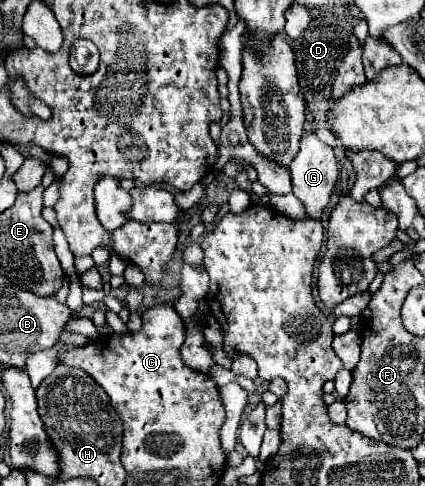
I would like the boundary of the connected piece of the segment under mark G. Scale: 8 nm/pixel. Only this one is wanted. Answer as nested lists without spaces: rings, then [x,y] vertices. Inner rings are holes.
[[[315,134],[303,136],[299,152],[289,166],[289,172],[291,172],[291,182],[293,182],[293,194],[301,200],[307,218],[321,220],[321,212],[329,204],[329,196],[337,182],[337,160],[335,160],[333,148],[323,144]]]

